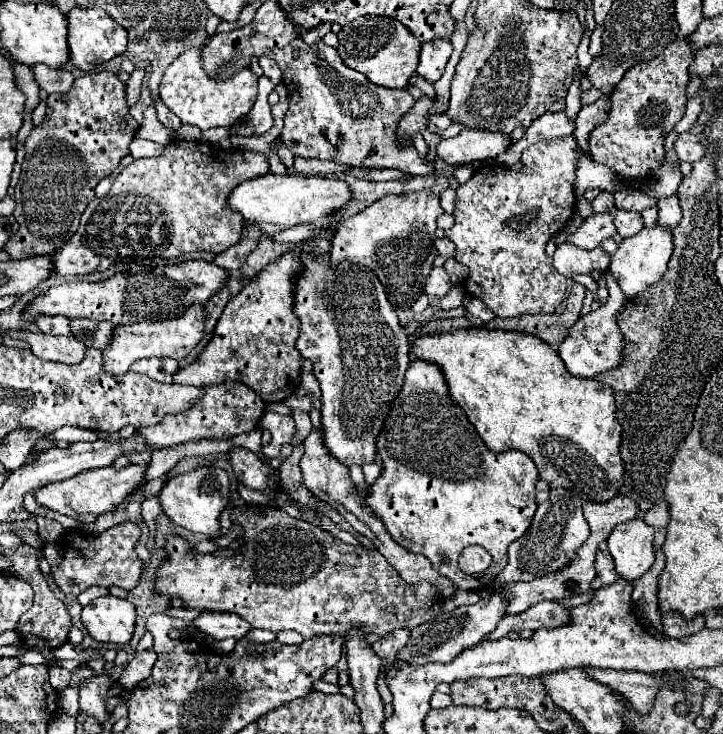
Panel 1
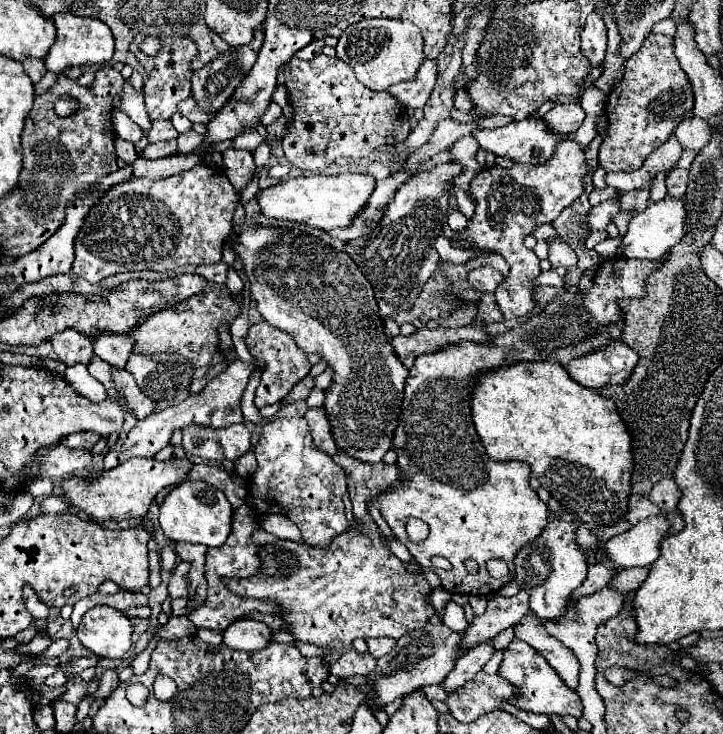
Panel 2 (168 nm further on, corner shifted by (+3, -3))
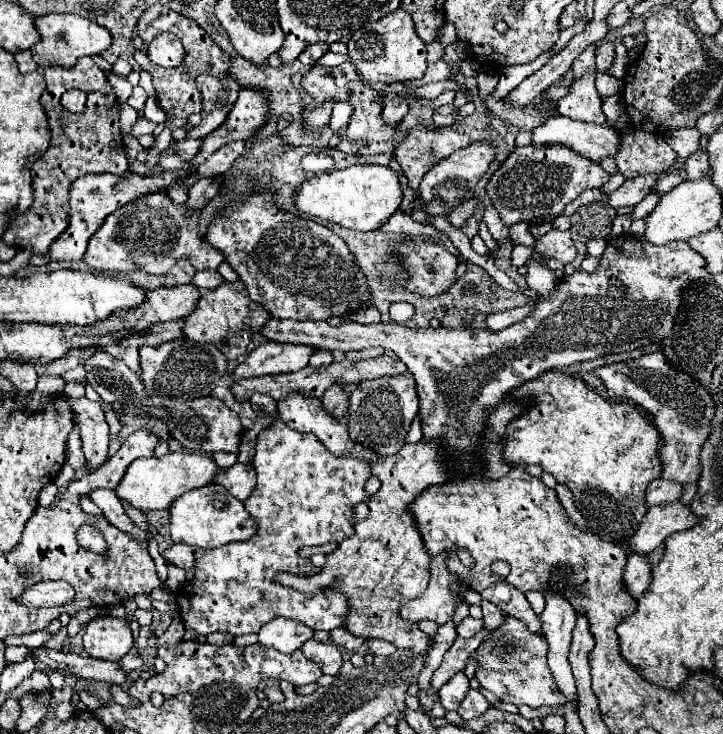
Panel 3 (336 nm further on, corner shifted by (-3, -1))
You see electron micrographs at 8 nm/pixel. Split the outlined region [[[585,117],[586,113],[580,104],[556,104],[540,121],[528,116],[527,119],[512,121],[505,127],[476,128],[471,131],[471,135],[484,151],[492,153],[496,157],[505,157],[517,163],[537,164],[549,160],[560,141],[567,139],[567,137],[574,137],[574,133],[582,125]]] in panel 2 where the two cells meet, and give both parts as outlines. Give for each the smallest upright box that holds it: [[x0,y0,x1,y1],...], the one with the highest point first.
[[543,104,586,137],[471,116,567,164]]

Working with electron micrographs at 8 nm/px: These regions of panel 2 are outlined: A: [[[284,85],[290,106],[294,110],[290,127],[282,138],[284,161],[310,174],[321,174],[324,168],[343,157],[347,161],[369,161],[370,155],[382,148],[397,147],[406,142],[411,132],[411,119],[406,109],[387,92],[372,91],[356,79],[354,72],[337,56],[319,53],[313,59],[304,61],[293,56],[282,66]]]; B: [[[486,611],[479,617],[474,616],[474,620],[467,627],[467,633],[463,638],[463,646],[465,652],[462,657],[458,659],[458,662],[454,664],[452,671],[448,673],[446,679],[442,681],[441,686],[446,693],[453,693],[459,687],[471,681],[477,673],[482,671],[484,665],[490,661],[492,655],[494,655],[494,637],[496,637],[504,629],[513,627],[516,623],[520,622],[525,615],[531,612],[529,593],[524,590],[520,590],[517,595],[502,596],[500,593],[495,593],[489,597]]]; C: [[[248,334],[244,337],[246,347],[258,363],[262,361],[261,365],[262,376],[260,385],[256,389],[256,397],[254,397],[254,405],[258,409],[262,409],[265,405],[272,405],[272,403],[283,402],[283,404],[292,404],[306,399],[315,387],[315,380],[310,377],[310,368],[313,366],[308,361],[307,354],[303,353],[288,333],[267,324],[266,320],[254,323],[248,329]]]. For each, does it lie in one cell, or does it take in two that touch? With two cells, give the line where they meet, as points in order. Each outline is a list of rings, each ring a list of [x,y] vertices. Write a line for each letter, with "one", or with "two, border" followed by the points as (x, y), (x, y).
A: one
B: two, border (493, 638), (478, 642), (465, 650)
C: two, border (309, 374), (304, 376), (290, 390), (283, 398), (283, 401)

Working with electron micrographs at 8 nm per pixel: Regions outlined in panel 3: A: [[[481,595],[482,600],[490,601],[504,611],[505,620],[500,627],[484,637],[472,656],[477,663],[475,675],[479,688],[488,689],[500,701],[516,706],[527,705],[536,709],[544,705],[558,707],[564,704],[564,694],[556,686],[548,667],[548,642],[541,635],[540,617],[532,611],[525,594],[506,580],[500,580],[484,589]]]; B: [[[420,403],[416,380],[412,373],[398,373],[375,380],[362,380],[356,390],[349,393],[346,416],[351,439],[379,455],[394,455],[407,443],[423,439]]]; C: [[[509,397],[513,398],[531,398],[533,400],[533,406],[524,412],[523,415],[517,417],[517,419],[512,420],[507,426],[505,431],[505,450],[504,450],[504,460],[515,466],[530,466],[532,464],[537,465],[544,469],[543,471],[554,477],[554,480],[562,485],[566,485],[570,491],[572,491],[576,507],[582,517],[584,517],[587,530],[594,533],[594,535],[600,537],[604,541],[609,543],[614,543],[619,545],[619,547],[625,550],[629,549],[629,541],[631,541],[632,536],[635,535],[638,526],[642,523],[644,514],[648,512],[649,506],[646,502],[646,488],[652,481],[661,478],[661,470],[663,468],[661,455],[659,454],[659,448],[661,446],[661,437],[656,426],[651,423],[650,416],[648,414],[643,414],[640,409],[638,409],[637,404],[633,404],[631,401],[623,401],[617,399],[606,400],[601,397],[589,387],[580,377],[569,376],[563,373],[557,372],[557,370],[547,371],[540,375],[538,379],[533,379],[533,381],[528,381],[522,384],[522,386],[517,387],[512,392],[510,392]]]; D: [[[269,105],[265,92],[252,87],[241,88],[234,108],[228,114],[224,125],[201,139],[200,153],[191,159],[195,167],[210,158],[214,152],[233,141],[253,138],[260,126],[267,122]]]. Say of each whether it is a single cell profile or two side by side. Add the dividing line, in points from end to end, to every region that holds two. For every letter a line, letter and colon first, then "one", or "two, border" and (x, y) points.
A: two, border (505, 614), (510, 614), (522, 621), (529, 630), (540, 634)
B: two, border (418, 413), (411, 420), (405, 437), (406, 441)
C: one
D: one

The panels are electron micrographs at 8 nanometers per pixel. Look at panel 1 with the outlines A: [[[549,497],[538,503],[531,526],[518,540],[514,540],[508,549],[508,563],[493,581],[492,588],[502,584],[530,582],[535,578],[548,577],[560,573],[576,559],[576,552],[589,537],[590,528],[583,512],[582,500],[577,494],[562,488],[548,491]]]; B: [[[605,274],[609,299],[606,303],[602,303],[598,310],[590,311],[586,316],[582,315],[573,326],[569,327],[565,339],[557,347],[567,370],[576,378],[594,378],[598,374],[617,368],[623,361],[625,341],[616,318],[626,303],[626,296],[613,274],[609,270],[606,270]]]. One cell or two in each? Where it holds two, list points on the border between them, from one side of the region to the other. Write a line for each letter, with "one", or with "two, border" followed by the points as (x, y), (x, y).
A: one
B: one

